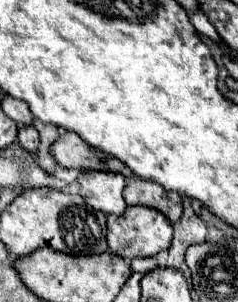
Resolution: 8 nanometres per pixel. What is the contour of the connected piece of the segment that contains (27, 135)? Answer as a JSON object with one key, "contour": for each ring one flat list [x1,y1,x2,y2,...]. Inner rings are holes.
{"contour":[[24,126,24,128,20,128,20,132,18,132,18,142,20,142,20,146,22,146,26,152,36,154,36,150,38,150,38,130,36,130,34,126]]}

